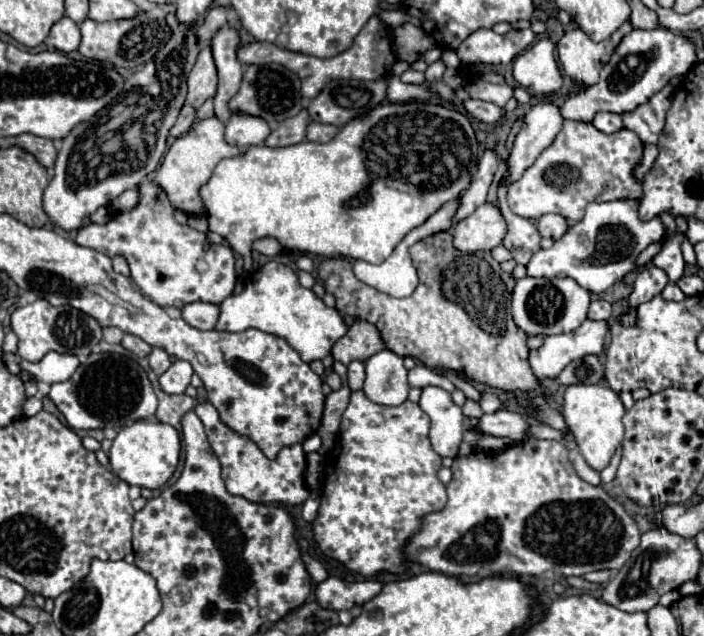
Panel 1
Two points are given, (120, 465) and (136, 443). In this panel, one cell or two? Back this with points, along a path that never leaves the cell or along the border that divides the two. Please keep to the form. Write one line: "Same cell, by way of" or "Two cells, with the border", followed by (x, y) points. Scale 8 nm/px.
Same cell, by way of (126, 454)

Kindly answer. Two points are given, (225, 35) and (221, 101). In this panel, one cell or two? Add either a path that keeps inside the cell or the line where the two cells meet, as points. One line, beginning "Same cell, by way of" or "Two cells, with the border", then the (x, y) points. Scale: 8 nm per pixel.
Same cell, by way of (222, 64)

